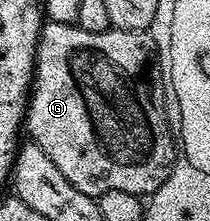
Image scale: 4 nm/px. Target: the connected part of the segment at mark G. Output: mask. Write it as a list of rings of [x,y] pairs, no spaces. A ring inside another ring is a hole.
[[[48,20],[39,33],[39,45],[35,48],[35,76],[31,83],[31,92],[27,102],[25,114],[25,133],[30,140],[34,141],[49,159],[57,166],[57,171],[77,187],[77,191],[85,191],[85,195],[99,198],[105,191],[129,191],[133,195],[146,198],[155,193],[165,179],[169,179],[171,168],[175,165],[177,156],[177,141],[173,136],[173,125],[167,122],[167,101],[163,98],[165,93],[165,73],[161,68],[161,57],[155,54],[156,38],[150,32],[138,29],[109,28],[100,33],[85,31],[76,24],[55,22]]]

